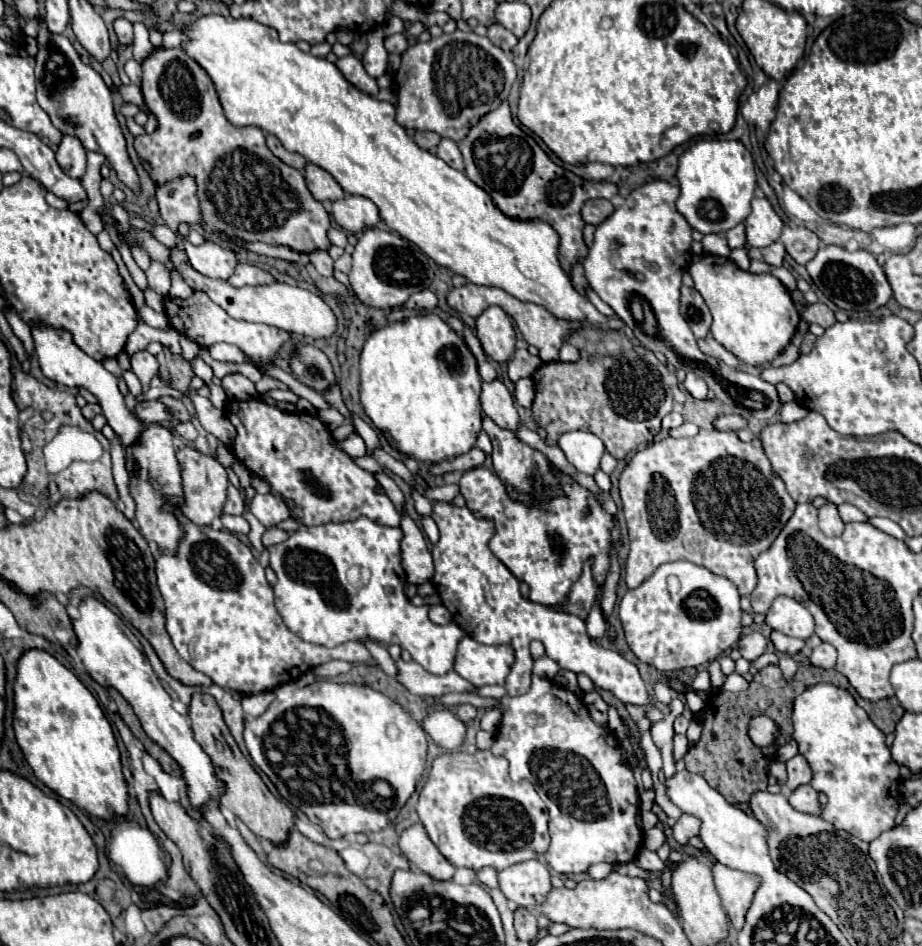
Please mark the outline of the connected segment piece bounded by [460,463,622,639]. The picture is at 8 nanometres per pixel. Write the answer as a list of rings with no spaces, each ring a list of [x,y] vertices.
[[[550,463],[550,469],[556,475],[558,489],[564,495],[552,497],[552,487],[542,487],[542,497],[530,505],[524,505],[522,501],[512,499],[500,477],[490,473],[486,467],[476,467],[462,475],[460,495],[478,519],[494,521],[496,531],[490,539],[490,549],[518,581],[524,581],[530,587],[532,603],[552,609],[566,603],[572,585],[582,575],[584,557],[592,557],[592,575],[598,585],[598,597],[586,615],[586,629],[592,639],[598,639],[606,633],[606,623],[598,603],[602,601],[604,583],[610,573],[610,553],[620,551],[622,541],[612,539],[614,515],[602,507],[598,495],[582,487],[572,475],[562,473],[556,465]]]

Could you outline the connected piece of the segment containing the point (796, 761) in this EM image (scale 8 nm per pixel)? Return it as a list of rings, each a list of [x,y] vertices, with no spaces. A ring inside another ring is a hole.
[[[800,753],[796,757],[792,757],[792,759],[788,759],[786,767],[788,767],[788,781],[786,781],[788,789],[794,789],[796,785],[808,783],[812,779],[812,769],[810,769],[808,761]]]

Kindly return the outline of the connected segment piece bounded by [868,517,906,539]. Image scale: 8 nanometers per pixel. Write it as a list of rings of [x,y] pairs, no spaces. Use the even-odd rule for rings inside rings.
[[[870,517],[868,519],[874,527],[878,527],[880,531],[884,531],[884,533],[888,533],[888,535],[892,535],[892,537],[898,537],[898,539],[904,539],[906,535],[904,535],[904,531],[894,523],[894,521],[890,521],[890,519],[880,519],[880,517]]]

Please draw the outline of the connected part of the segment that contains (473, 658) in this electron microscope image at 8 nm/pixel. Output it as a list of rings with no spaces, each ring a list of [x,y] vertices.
[[[466,637],[458,645],[454,671],[474,687],[504,685],[513,662],[510,645],[480,645]]]

